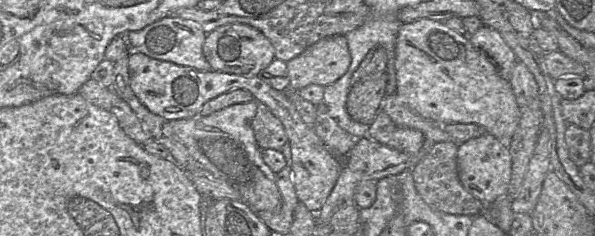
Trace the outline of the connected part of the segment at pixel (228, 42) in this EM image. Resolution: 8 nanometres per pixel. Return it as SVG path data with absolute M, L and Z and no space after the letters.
M226 24L208 33L202 51L212 71L243 76L258 76L275 59L271 42L246 24Z

